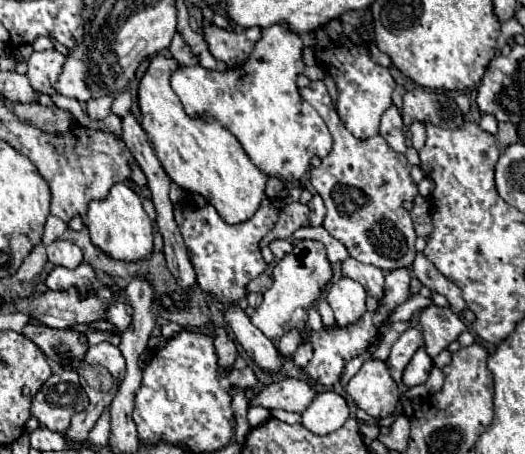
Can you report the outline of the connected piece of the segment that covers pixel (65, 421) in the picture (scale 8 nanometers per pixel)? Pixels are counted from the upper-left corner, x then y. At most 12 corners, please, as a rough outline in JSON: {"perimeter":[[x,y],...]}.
{"perimeter":[[73,369],[53,373],[31,413],[63,433],[89,397]]}

